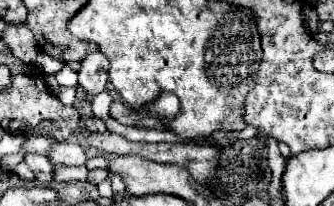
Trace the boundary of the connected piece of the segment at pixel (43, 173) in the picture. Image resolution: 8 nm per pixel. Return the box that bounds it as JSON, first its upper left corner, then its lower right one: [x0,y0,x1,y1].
[26,153,54,183]

